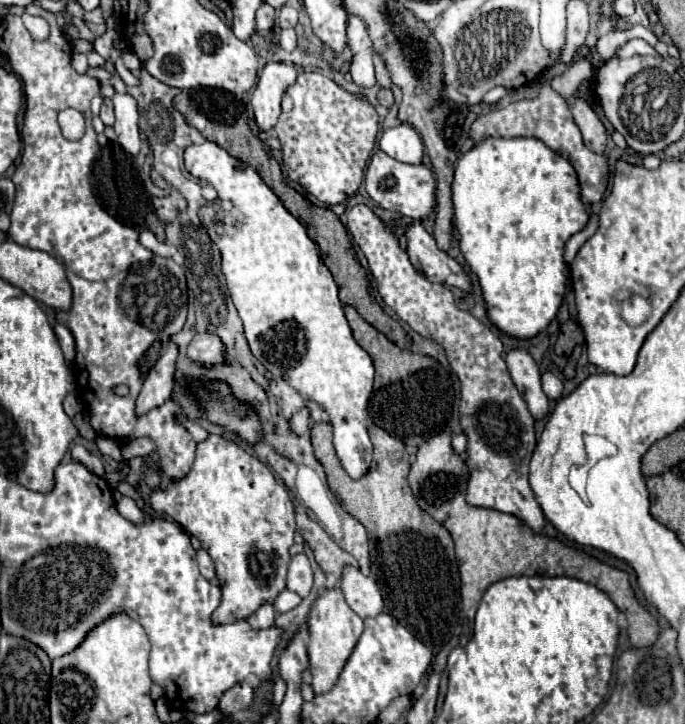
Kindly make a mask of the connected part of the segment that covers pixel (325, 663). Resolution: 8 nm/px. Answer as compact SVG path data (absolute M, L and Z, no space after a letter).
M333 587L333 589L325 589L315 599L307 623L309 623L307 655L309 655L309 669L313 675L311 685L315 693L327 693L335 685L353 647L357 645L357 639L363 633L363 619L359 619L359 615L355 615L355 611L349 609L349 605L343 599L343 591L339 587Z

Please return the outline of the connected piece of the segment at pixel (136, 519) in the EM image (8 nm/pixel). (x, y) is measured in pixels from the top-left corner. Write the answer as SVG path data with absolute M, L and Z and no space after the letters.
M121 497L117 507L119 507L119 513L123 517L127 517L129 521L133 521L133 523L141 523L143 521L143 511L135 505L135 501L131 497Z

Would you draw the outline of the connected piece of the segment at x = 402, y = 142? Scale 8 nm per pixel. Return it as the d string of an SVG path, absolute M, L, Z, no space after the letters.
M411 125L387 129L379 141L379 147L401 163L421 163L423 157L423 141Z

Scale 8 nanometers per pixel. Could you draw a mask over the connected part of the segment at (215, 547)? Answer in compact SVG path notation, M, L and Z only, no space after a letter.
M209 435L209 439L197 447L197 457L191 473L181 481L171 483L165 491L153 491L151 507L159 515L167 515L177 521L189 535L197 537L203 549L211 555L223 593L219 607L211 615L211 621L215 625L247 619L261 605L273 603L275 597L285 589L287 565L291 559L289 547L293 545L291 537L295 535L295 509L285 485L279 485L269 467L255 455L249 455L237 443L221 435Z

